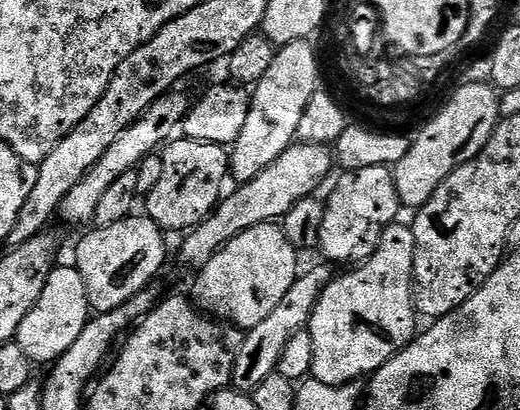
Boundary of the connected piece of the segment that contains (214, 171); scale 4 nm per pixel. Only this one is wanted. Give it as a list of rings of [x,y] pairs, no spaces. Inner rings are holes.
[[[175,137],[162,148],[161,154],[161,181],[145,196],[145,215],[164,232],[186,233],[208,219],[219,206],[224,194],[223,182],[229,179],[229,151],[216,143]]]

